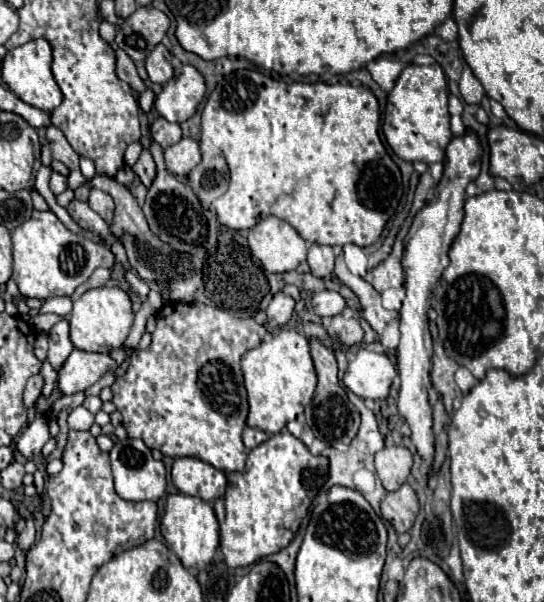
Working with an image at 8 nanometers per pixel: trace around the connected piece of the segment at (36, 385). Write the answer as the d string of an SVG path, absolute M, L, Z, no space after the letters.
M41 374L31 376L25 386L25 394L23 394L23 402L27 408L31 408L37 402L37 398L41 396L41 390L43 390L43 376Z

